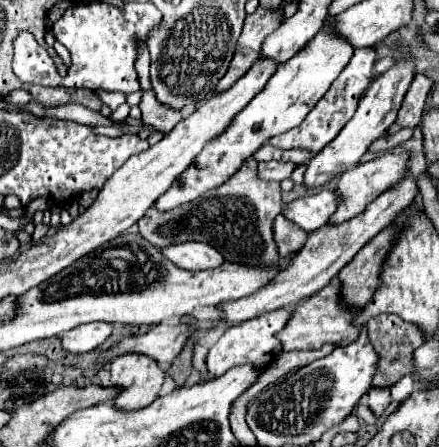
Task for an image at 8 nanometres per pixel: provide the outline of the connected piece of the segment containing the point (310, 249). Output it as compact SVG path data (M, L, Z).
M413 177L403 179L401 183L397 183L395 187L387 189L383 195L379 195L375 201L371 201L367 205L367 209L363 213L359 213L355 219L341 223L339 227L319 227L315 233L309 235L305 247L293 257L293 263L289 263L289 267L281 269L275 279L271 279L263 289L259 289L253 295L247 295L243 299L235 299L235 301L225 301L219 305L221 309L221 321L225 321L227 325L237 325L243 321L249 321L253 317L259 317L267 311L277 311L283 307L293 307L299 301L315 295L317 291L321 291L325 285L329 285L329 281L353 259L353 255L367 243L371 241L379 231L383 231L385 227L389 227L397 215L415 199L415 195L419 193L417 183Z

